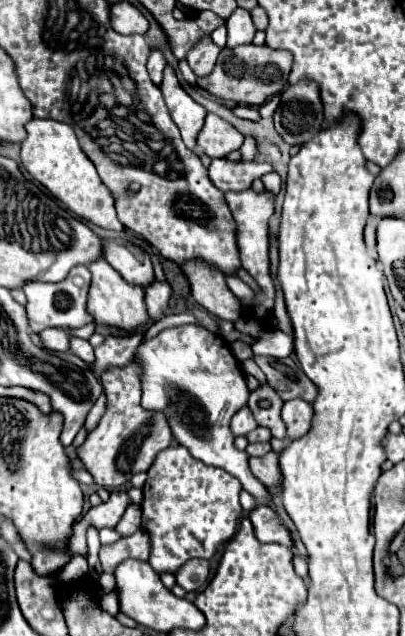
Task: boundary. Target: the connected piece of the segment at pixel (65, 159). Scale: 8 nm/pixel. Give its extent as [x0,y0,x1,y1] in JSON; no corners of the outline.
[21,117,125,231]

